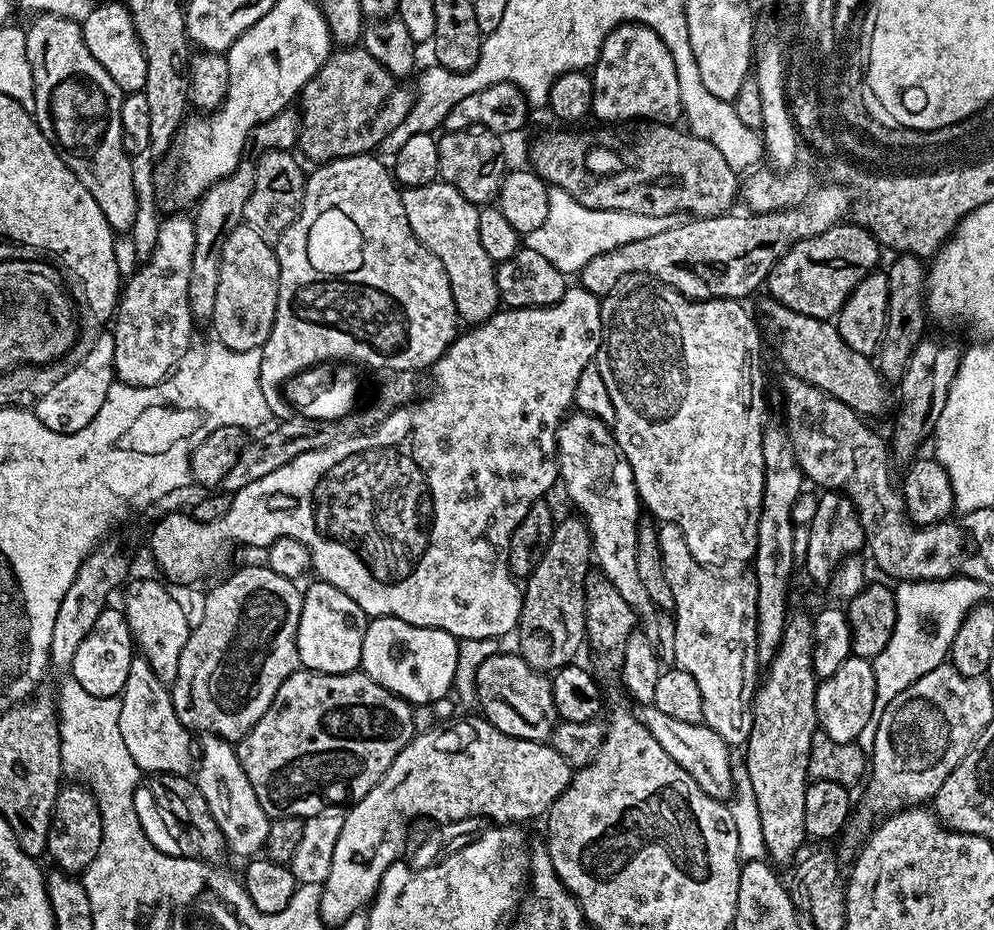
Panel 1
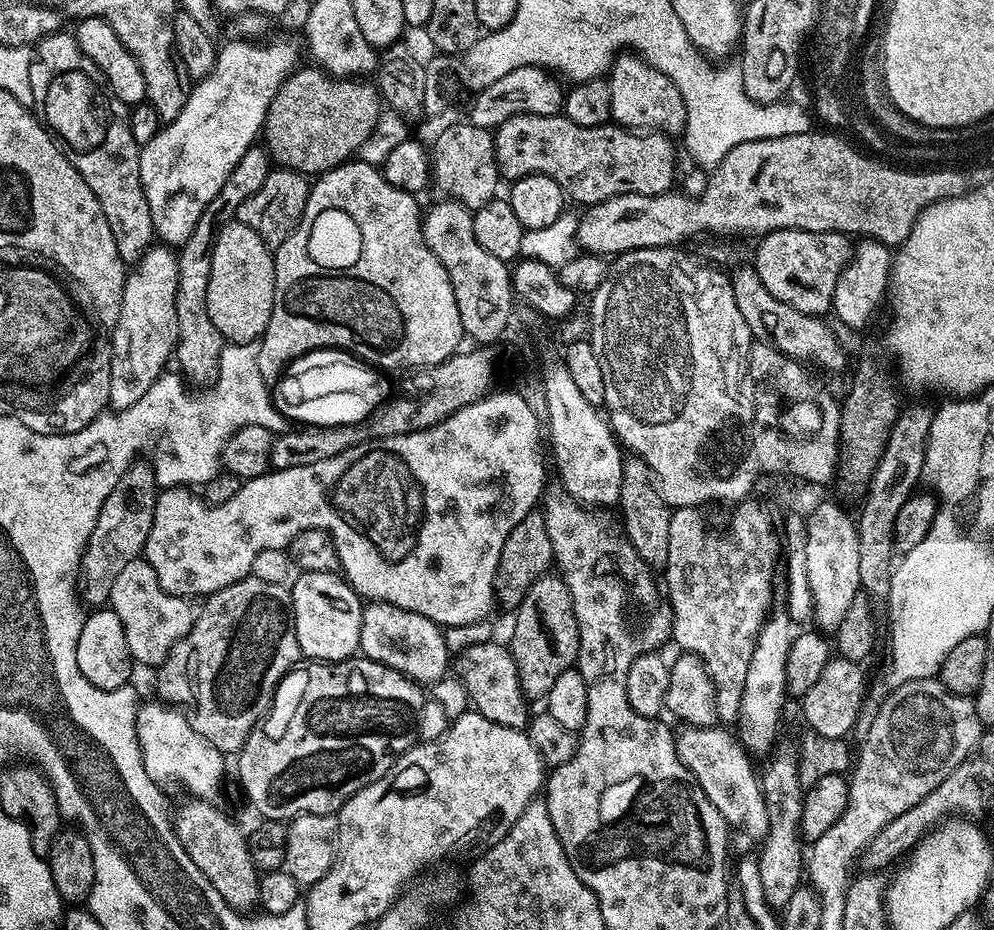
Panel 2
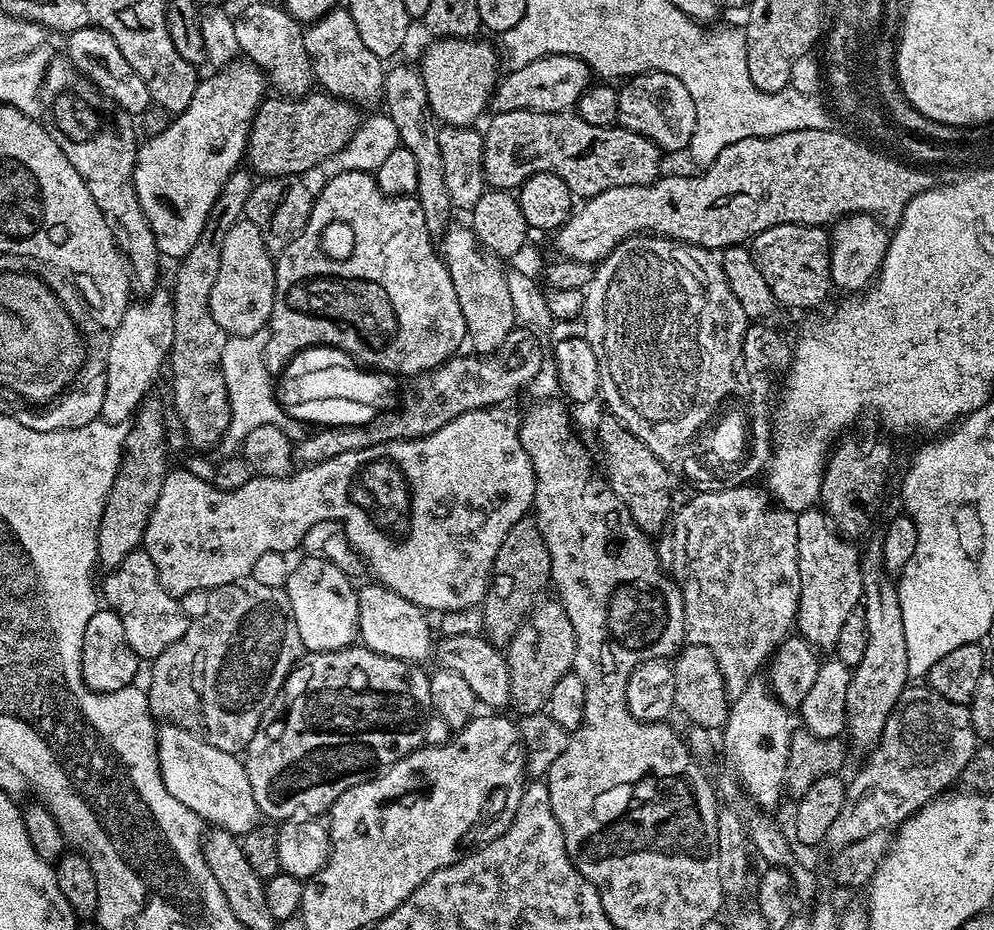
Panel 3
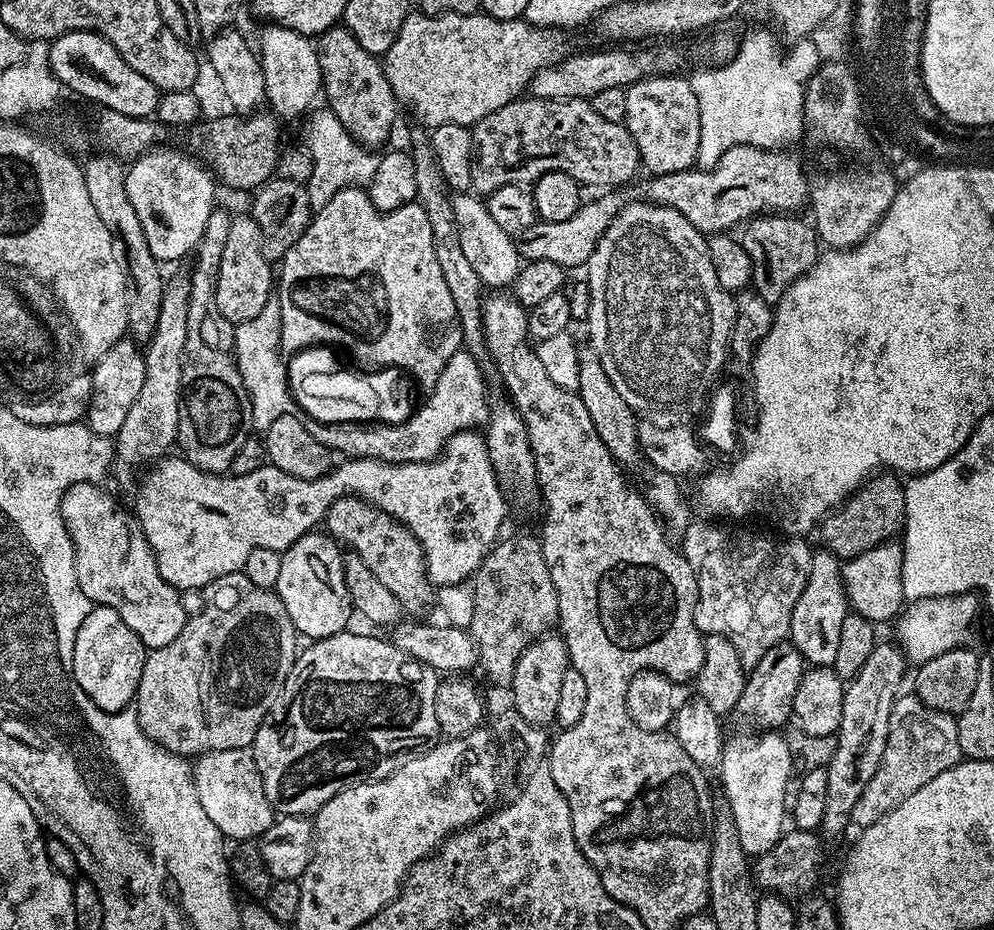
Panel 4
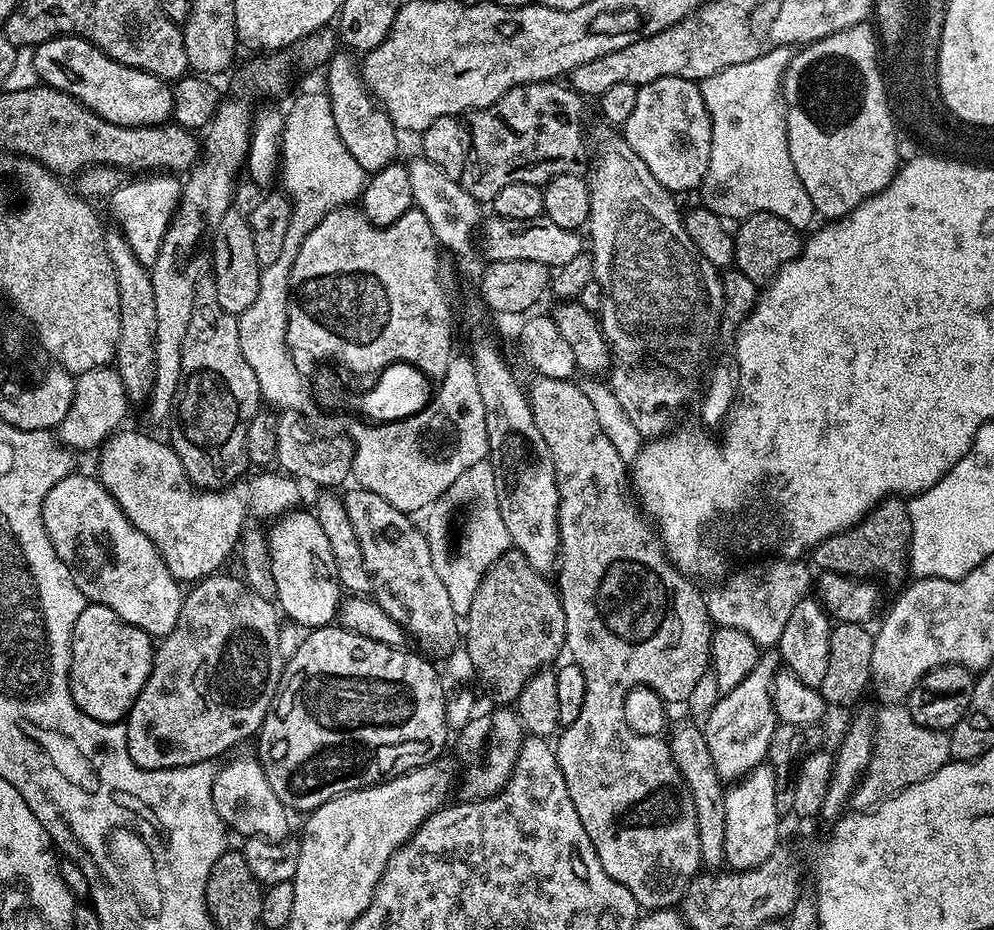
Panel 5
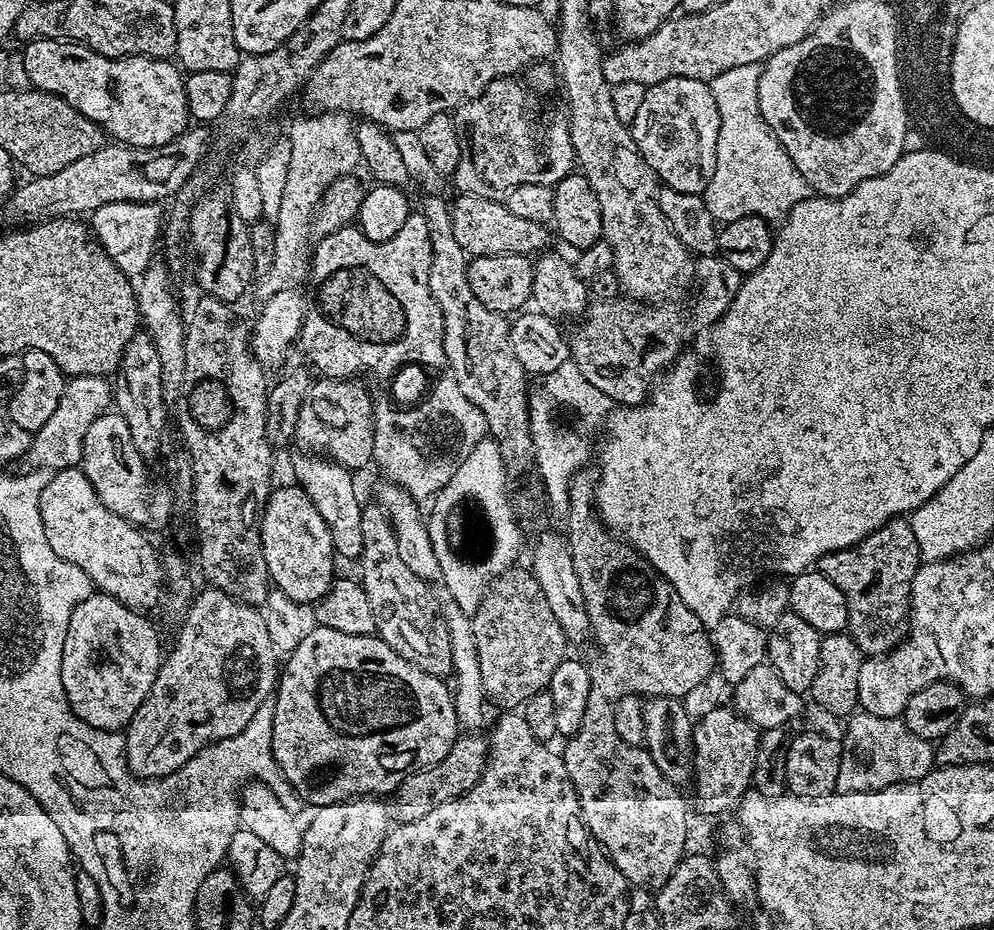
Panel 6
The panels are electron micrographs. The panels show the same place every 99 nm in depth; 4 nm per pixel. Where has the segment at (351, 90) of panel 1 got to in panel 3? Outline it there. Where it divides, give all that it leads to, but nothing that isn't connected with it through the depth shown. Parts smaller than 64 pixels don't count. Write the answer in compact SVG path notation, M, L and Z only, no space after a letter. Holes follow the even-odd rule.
M312 90L295 98L265 98L260 101L252 128L248 132L247 163L253 173L261 177L300 176L311 168L319 169L329 160L357 130L362 123L361 109L349 100L339 100L323 90Z

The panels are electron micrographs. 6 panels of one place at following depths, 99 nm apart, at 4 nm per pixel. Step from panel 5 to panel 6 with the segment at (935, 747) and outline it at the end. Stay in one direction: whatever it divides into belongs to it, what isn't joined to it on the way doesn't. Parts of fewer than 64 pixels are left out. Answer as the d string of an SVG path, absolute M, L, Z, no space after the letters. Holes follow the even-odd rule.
M857 710L847 717L846 724L848 729L842 735L840 746L836 792L873 792L895 784L921 780L927 772L933 771L933 741L918 738L918 734L910 734L903 719L878 718L878 714Z

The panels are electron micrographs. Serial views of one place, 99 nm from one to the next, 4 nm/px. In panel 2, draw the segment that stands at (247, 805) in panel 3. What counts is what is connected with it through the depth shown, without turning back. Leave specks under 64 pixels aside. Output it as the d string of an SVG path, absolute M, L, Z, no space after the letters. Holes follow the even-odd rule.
M156 698L149 704L141 703L136 710L135 730L143 766L152 781L166 786L178 779L193 797L204 798L210 794L224 772L225 755L190 726L179 708Z

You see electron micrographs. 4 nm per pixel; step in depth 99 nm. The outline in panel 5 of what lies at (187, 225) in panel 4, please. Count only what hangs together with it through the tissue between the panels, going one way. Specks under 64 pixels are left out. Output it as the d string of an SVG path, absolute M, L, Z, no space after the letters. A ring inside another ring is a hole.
M144 174L141 180L121 183L120 187L112 191L110 203L112 216L116 219L115 227L130 242L138 262L151 266L158 258L158 250L168 227L172 225L172 217L176 214L181 195L181 181L172 174Z

